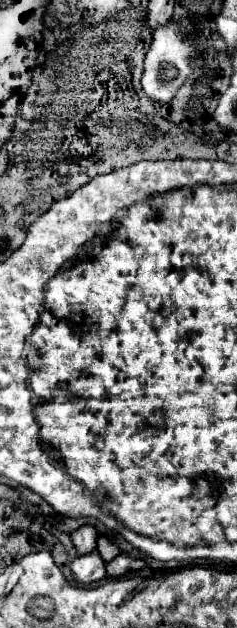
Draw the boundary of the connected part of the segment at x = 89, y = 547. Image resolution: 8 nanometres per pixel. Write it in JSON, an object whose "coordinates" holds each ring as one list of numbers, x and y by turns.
{"coordinates":[[92,525,80,527,80,529,74,531,70,537,72,537,72,543,74,543,78,555,86,555,86,553,92,553,92,551,96,549,98,533,96,533,96,529,94,529]]}

